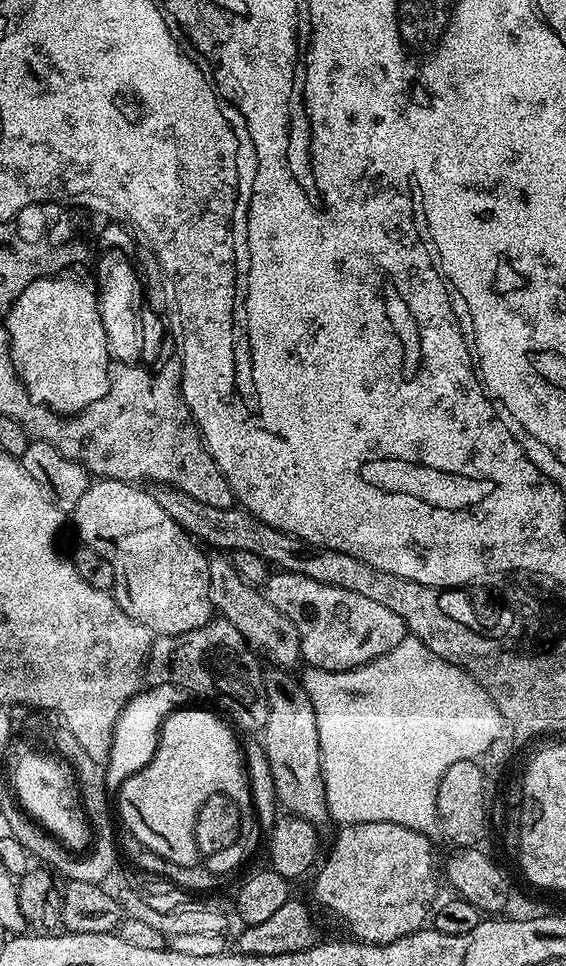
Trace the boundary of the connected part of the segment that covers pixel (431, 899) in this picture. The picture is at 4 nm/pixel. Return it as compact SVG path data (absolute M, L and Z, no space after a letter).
M358 822L357 824L345 824L339 829L340 833L336 836L336 841L332 844L332 849L323 857L318 871L315 873L316 885L313 886L312 892L316 895L316 900L328 912L333 912L340 920L348 923L348 928L353 932L357 941L366 944L389 944L398 938L402 938L411 932L419 932L425 927L434 905L437 903L436 897L436 872L438 876L438 864L436 868L436 848L432 845L433 837L427 832L410 830L406 826L398 826L394 822Z

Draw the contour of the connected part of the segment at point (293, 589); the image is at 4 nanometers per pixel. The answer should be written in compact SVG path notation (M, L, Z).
M273 571L263 585L262 593L297 627L303 663L313 668L321 668L323 672L345 672L369 664L382 654L394 650L394 646L401 644L406 635L402 618L398 618L398 614L393 614L391 610L386 610L386 606L381 606L371 598L365 598L363 594L354 594L351 590L342 590L338 586L314 582L314 578L306 578L302 574Z

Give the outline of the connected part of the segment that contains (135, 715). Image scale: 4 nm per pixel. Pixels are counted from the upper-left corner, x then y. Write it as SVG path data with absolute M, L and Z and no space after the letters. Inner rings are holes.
M163 684L143 689L127 703L122 714L119 715L118 722L115 723L110 754L104 763L104 786L109 793L117 793L122 783L149 764L154 750L157 749L160 728L164 719L172 711L187 705L189 700L190 694L184 688L176 687L173 684Z

